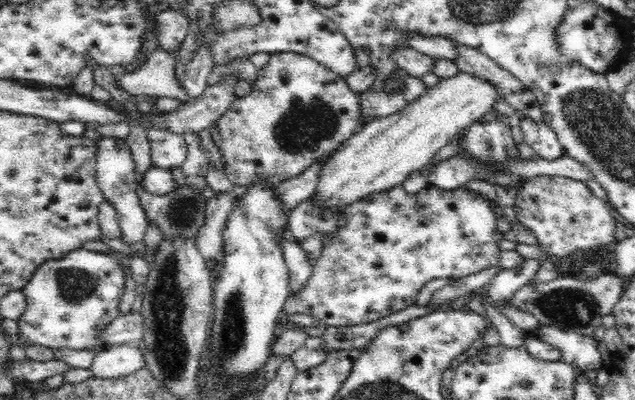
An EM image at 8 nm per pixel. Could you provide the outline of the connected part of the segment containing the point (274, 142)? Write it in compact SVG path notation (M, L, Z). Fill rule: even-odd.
M281 52L270 55L269 61L264 64L261 69L257 69L255 72L254 80L251 82L251 91L247 95L242 97L236 97L229 106L229 109L218 119L210 128L209 131L212 134L212 139L226 162L226 168L224 173L237 185L252 184L259 176L261 178L267 178L269 182L283 182L299 175L303 169L310 166L315 160L324 158L327 154L335 152L341 145L347 142L350 137L357 131L357 127L360 124L361 117L361 104L360 94L353 92L349 88L349 84L338 75L335 75L332 71L329 71L323 65L313 61L309 56L301 55L300 53L293 52Z

